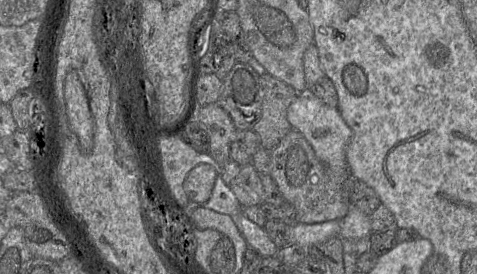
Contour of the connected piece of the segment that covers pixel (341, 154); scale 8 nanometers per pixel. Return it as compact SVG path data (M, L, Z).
M312 92L298 93L287 109L292 129L299 131L313 148L316 156L328 168L347 169L346 147L352 137L352 129L342 118L338 108L331 107Z

